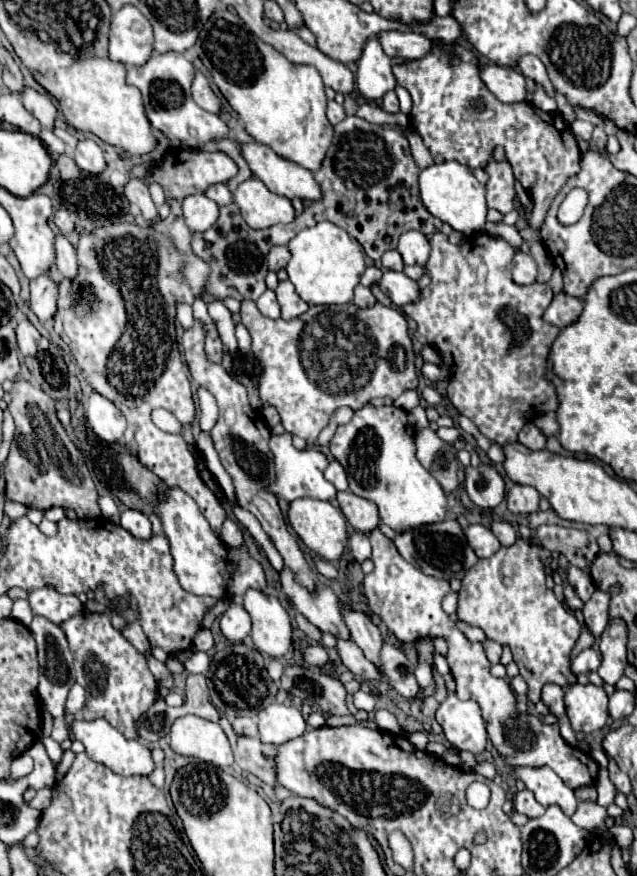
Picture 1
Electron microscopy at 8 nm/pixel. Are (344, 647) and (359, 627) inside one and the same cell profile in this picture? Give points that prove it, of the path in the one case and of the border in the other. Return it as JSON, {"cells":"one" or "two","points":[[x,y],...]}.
{"cells":"two","points":[[350,637],[362,649],[364,656],[372,664],[376,665],[382,678]]}

